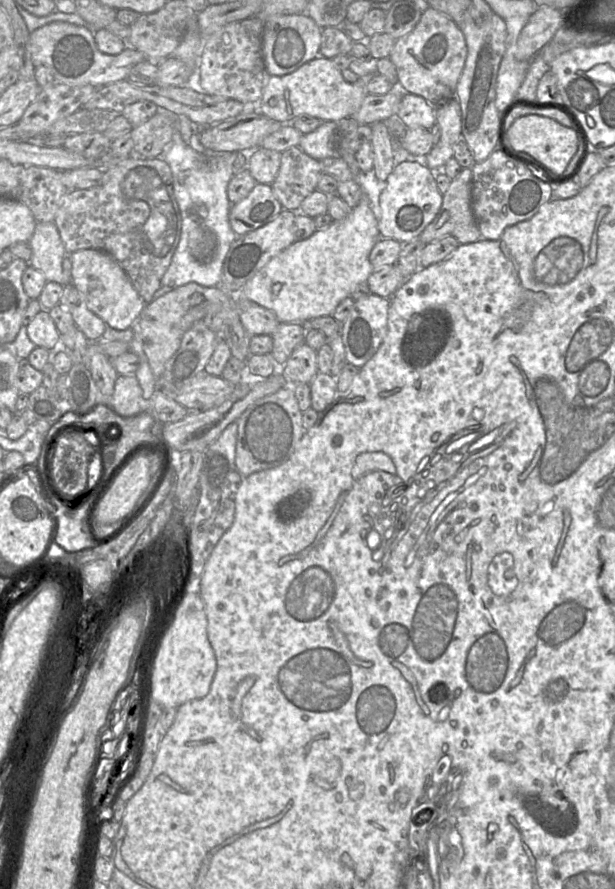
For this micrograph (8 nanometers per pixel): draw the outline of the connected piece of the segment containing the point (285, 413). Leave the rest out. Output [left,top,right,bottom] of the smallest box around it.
[235,386,305,476]

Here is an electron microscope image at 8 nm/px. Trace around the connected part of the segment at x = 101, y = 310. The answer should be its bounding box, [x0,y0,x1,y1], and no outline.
[69,249,146,329]

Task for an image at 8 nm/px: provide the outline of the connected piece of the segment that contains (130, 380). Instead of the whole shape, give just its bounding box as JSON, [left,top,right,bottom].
[104,375,150,417]

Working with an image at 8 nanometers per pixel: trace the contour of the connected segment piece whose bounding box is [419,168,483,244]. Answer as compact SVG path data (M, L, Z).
M462 168L459 175L452 179L443 194L440 211L420 234L421 241L429 244L445 236L452 236L460 244L469 244L483 239L471 207L471 179L471 168Z

